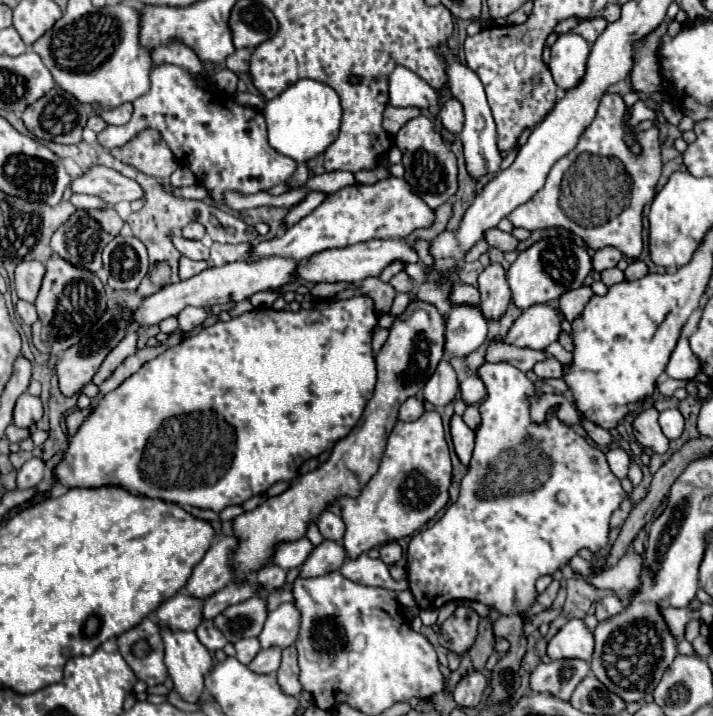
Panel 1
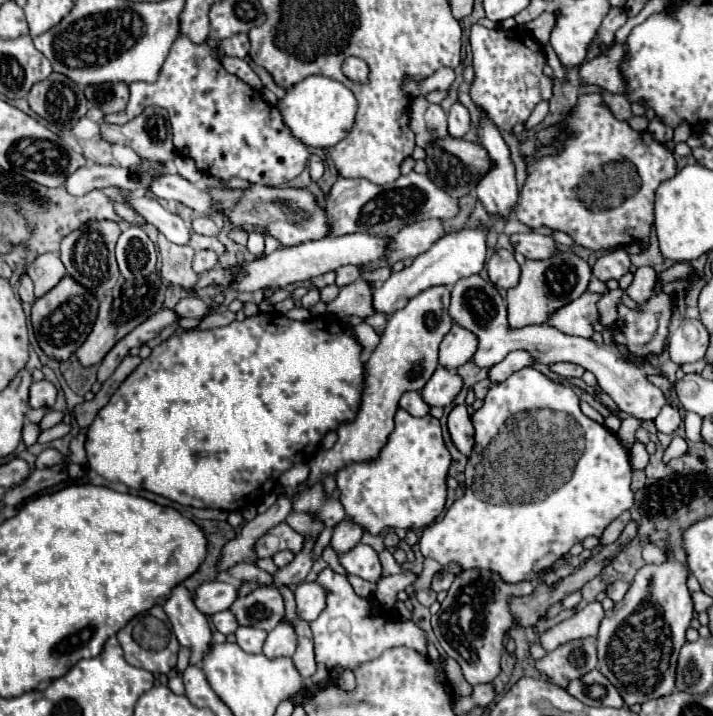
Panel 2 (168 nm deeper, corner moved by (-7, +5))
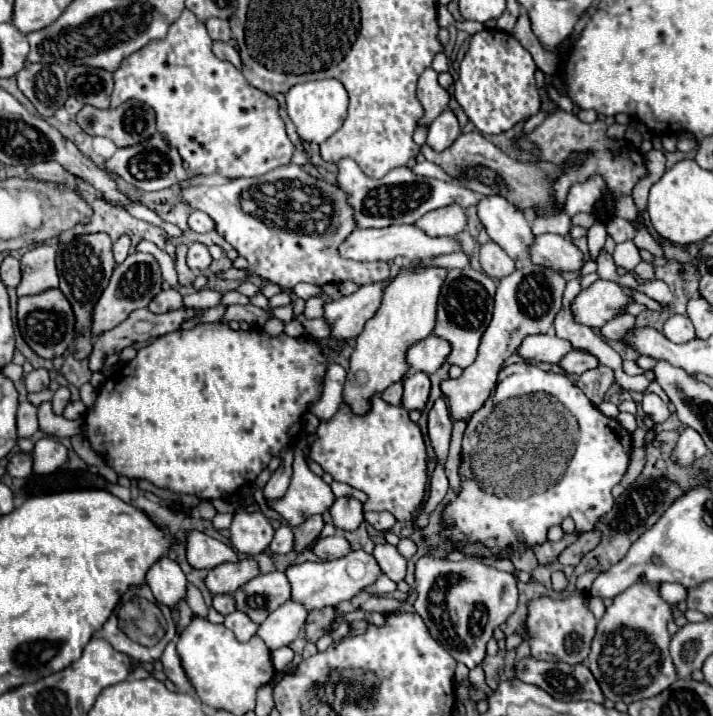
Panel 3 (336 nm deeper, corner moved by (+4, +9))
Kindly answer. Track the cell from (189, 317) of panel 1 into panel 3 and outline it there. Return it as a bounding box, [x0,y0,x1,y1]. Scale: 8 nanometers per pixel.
[148,289,184,313]

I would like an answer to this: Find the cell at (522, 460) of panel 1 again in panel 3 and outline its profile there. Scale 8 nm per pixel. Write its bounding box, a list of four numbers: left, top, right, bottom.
[442,361,630,555]

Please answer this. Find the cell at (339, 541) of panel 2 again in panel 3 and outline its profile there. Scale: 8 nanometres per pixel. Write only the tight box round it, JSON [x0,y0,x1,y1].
[330,497,364,531]

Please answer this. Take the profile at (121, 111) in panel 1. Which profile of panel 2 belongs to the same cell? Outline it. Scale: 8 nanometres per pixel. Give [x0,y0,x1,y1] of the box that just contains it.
[85,83,129,115]

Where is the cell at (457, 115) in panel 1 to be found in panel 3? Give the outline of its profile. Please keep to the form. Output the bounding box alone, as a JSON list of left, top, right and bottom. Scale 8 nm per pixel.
[426,109,460,151]

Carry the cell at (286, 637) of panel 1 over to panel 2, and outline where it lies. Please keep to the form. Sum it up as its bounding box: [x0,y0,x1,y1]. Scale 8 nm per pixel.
[295,581,327,621]

